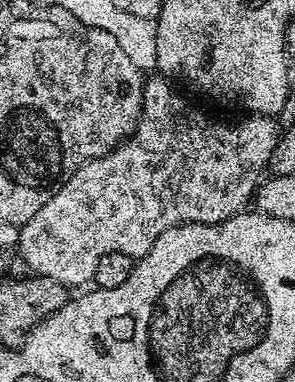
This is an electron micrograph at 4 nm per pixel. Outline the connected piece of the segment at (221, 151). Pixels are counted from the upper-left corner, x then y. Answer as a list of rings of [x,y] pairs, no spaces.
[[[161,75],[156,76],[151,78],[150,81],[148,78],[141,86],[141,117],[137,120],[137,125],[133,128],[132,133],[124,141],[114,145],[102,157],[96,157],[85,165],[80,165],[75,171],[75,175],[71,175],[71,179],[67,179],[67,183],[63,183],[63,187],[59,187],[56,195],[51,199],[47,199],[47,203],[43,203],[43,208],[35,215],[31,215],[31,219],[27,219],[25,225],[20,226],[16,248],[21,249],[22,259],[33,268],[30,270],[36,276],[49,277],[66,287],[85,284],[85,286],[88,286],[95,275],[95,267],[99,267],[99,259],[103,259],[103,255],[122,253],[128,257],[139,259],[143,255],[147,255],[147,251],[151,251],[155,239],[159,239],[159,235],[165,229],[190,223],[195,225],[217,225],[220,221],[231,219],[235,214],[242,212],[248,206],[245,205],[248,201],[250,204],[255,193],[254,186],[258,184],[257,176],[260,175],[261,168],[264,170],[268,166],[270,158],[273,157],[273,148],[277,146],[279,140],[277,121],[269,115],[245,115],[242,121],[220,121],[217,117],[208,117],[203,110],[196,109],[176,89],[178,86],[172,80]]]

